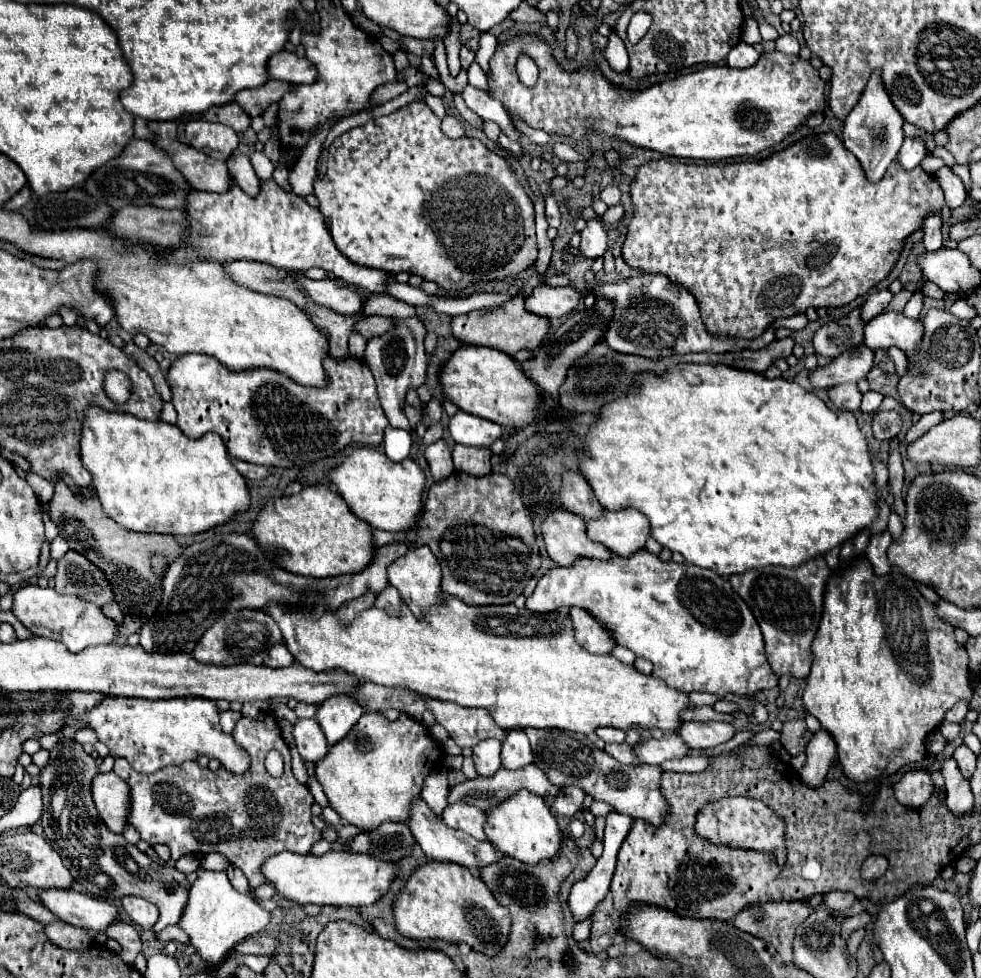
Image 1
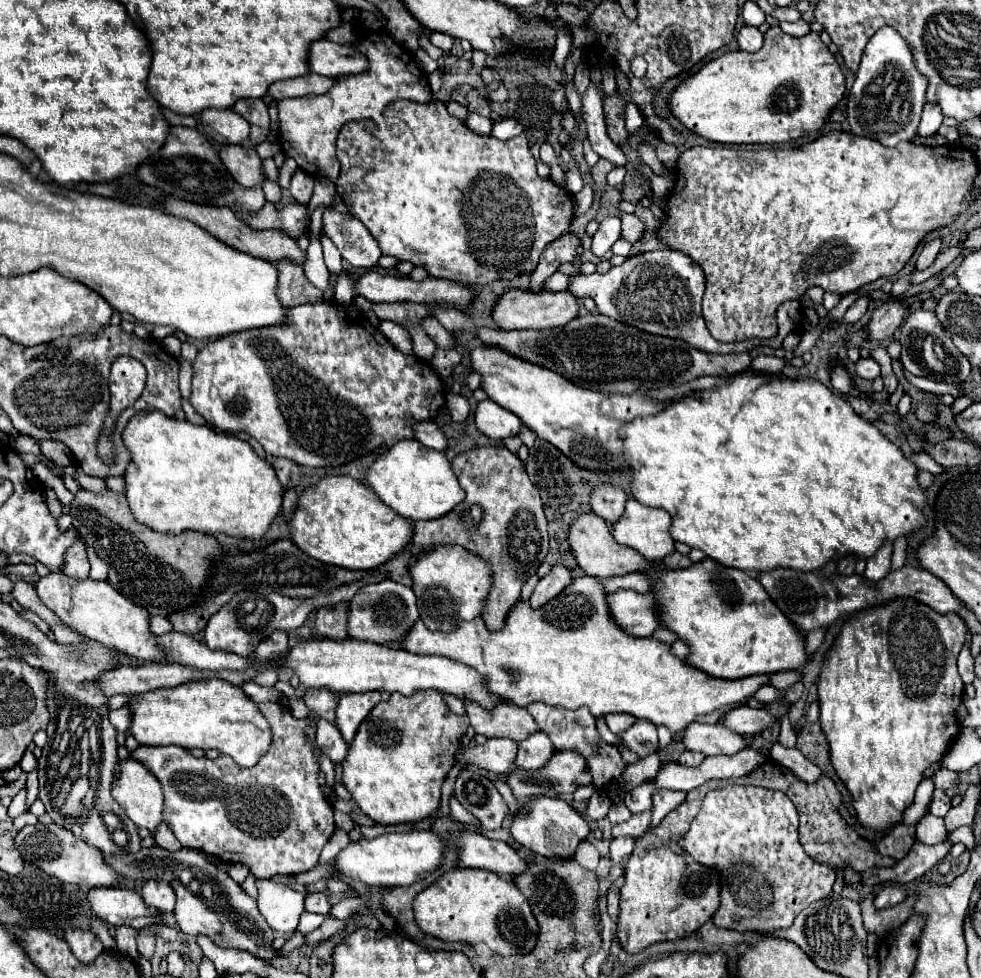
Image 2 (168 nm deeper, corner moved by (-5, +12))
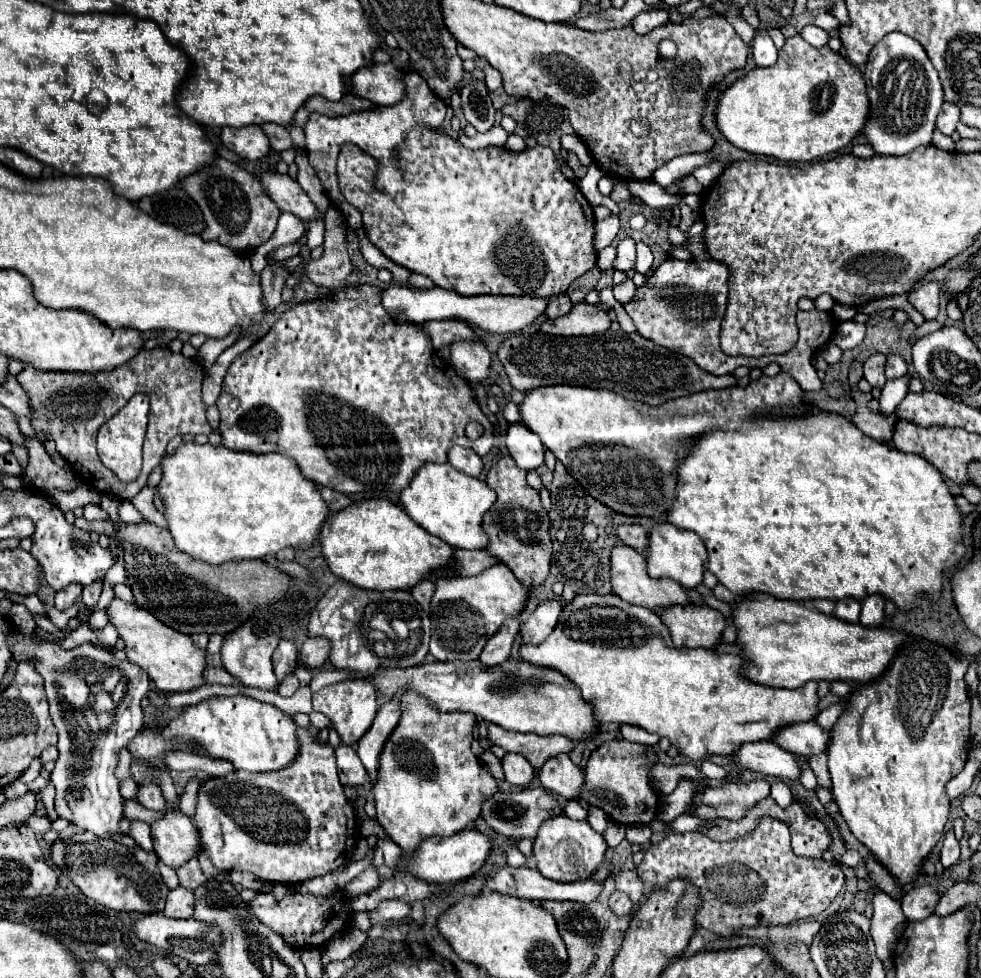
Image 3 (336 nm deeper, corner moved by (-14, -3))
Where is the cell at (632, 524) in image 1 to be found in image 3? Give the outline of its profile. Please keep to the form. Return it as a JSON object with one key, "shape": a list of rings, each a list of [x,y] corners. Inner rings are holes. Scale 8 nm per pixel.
{"shape":[[[658,524],[652,534],[650,534],[650,544],[648,544],[648,574],[652,578],[670,578],[682,584],[684,588],[696,588],[702,584],[702,576],[706,570],[706,546],[702,538],[690,530],[676,528],[674,524]]]}

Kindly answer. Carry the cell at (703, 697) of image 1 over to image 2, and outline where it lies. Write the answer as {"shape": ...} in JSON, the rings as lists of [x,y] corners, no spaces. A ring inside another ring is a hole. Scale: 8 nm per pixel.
{"shape":[[[799,670],[784,671],[772,674],[769,685],[774,686],[778,690],[786,690],[800,680],[801,672]]]}

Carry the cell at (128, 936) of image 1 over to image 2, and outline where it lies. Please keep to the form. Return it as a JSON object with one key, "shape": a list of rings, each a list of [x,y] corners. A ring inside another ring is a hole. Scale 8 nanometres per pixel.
{"shape":[[[149,927],[141,929],[135,941],[137,941],[137,947],[139,947],[141,957],[151,959],[151,957],[153,957],[153,951],[155,951],[155,937],[153,937],[153,931],[151,931]]]}

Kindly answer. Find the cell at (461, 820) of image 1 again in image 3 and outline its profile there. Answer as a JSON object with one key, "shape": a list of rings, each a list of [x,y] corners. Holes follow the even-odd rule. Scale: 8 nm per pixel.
{"shape":[[[524,788],[524,790],[514,790],[514,792],[498,792],[492,796],[492,800],[484,802],[482,808],[482,818],[488,822],[492,830],[504,836],[524,836],[524,838],[536,838],[536,832],[540,824],[546,818],[560,816],[560,804],[554,794],[548,794],[544,788]]]}

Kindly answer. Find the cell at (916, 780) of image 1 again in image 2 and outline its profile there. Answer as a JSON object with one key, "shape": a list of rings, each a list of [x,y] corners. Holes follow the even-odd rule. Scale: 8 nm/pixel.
{"shape":[[[941,767],[941,769],[937,769],[935,773],[933,773],[933,785],[937,787],[937,789],[953,789],[953,787],[957,787],[957,773],[955,771],[949,771],[949,769],[945,769],[945,767]]]}

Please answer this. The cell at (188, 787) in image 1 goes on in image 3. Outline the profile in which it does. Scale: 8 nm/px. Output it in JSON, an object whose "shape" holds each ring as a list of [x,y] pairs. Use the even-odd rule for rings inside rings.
{"shape":[[[314,726],[310,730],[298,730],[300,754],[294,764],[284,770],[260,774],[236,770],[226,774],[226,778],[210,778],[200,784],[194,824],[202,836],[202,850],[206,850],[218,870],[240,870],[250,872],[264,882],[296,884],[350,864],[358,838],[354,806],[344,796],[344,788],[338,780],[334,748],[330,744],[316,744],[312,732],[316,732]]]}

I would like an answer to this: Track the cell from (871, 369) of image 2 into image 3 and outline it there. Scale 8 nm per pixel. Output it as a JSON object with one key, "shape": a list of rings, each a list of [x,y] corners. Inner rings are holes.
{"shape":[[[890,352],[888,356],[888,362],[886,362],[886,378],[888,380],[894,380],[894,378],[900,378],[906,374],[906,360],[898,354],[898,352]]]}

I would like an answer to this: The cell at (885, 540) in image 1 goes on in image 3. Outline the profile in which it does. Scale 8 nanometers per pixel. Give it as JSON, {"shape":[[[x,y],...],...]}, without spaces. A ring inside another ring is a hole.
{"shape":[[[868,596],[862,602],[860,624],[864,626],[880,626],[884,620],[884,598],[882,596]]]}

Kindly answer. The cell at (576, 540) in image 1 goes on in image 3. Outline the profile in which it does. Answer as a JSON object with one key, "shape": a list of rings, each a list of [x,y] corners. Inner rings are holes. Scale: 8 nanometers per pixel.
{"shape":[[[618,544],[614,550],[612,550],[612,588],[614,588],[614,594],[618,594],[622,600],[626,600],[628,604],[636,604],[636,606],[644,606],[644,608],[668,608],[668,606],[688,606],[690,604],[690,598],[686,594],[686,590],[672,582],[672,580],[654,580],[648,576],[648,570],[646,570],[646,560],[644,560],[644,554],[630,548],[630,546],[624,546],[624,544]]]}

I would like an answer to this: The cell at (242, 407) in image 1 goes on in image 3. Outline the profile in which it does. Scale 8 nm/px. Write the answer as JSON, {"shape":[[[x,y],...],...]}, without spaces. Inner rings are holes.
{"shape":[[[350,284],[348,288],[342,288],[340,292],[334,292],[324,298],[310,298],[302,300],[298,304],[292,304],[282,312],[282,316],[274,322],[274,326],[268,330],[266,336],[262,336],[250,350],[238,354],[234,362],[230,364],[224,384],[222,384],[222,394],[216,402],[220,410],[220,436],[222,436],[222,446],[228,450],[238,450],[238,452],[252,452],[252,454],[268,454],[268,452],[278,452],[286,454],[298,460],[300,470],[304,476],[314,480],[318,486],[328,486],[336,492],[344,494],[356,494],[356,492],[370,492],[370,490],[390,490],[390,492],[402,492],[414,478],[414,474],[422,468],[426,462],[448,462],[448,450],[454,444],[460,446],[470,446],[474,448],[476,454],[486,456],[494,444],[494,426],[486,418],[486,414],[480,410],[476,402],[474,388],[468,384],[466,378],[456,374],[450,362],[442,360],[438,352],[432,346],[432,340],[428,332],[422,328],[422,324],[410,322],[410,320],[398,320],[392,316],[384,306],[382,306],[382,288],[376,284]],[[470,420],[478,420],[484,426],[484,434],[478,440],[470,440],[464,434],[464,428]]]}

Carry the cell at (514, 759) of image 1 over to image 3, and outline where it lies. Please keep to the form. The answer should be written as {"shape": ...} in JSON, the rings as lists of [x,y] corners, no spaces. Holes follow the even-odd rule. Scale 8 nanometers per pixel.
{"shape":[[[560,754],[548,760],[538,774],[542,786],[550,792],[560,794],[566,800],[578,800],[584,786],[584,772],[572,764],[568,754]]]}

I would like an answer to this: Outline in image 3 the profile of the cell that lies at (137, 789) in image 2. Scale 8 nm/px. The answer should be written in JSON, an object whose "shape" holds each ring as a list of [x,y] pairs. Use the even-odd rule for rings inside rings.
{"shape":[[[172,808],[166,810],[166,818],[152,822],[152,842],[158,858],[174,870],[200,852],[200,832],[188,816]]]}

